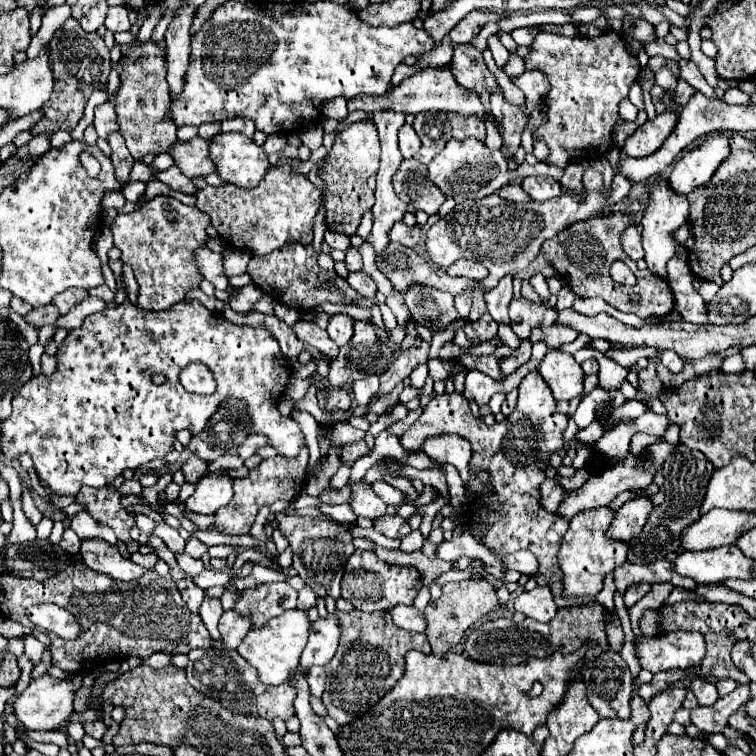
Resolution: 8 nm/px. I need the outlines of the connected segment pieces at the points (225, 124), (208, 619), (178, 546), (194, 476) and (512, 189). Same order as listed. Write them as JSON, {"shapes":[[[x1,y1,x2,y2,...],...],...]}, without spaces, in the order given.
{"shapes":[[[233,117,233,119,221,121,221,131,239,131,239,133,245,133,247,137,253,137,255,125,253,125,253,121,249,121,249,119]],[[203,599,203,605,199,609,199,615,203,619,203,623,207,625,209,633,215,635,219,633,217,631,217,625,219,625,219,619,223,615,223,607,221,607,221,599]],[[163,521,157,523,157,527,153,529,151,535,161,537,163,543,169,547,169,551,173,551,173,553,179,553,179,551,185,549,185,539,179,535,179,531,173,529,173,527,169,527,169,525,163,523]],[[189,455,189,459,181,465,181,473,185,475,185,481,189,481,189,483,197,483,205,469,207,469,207,461,193,457,193,455]],[[507,185,505,189,499,189,497,195,507,201,531,201,531,197,519,185]]]}

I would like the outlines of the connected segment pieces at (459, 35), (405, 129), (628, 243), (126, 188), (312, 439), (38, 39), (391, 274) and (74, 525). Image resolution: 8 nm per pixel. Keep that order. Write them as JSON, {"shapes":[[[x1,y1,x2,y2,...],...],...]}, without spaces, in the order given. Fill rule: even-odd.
{"shapes":[[[471,11,467,13,467,17,463,17,453,31,449,33,453,43,469,43,487,21,497,21,497,13,483,13,483,11]],[[403,125,399,129,399,151,403,155,403,159,411,159,421,147,421,141,415,133,415,129,411,125]],[[631,227,623,233,623,249,625,253,637,261,637,259,643,259,643,247,641,247,641,233,637,227]],[[127,183,123,185,123,195,127,201,137,201,145,191,145,183]],[[293,409,291,417,301,425,301,431,305,435,305,443,307,443,307,449,309,449,309,475,311,475,313,469,319,465,319,459,321,459,321,451,319,451,319,443,317,443,319,423,307,411,295,411]],[[59,5,59,7,55,7,55,9,49,9,47,13,45,13,45,17,43,17,43,25,41,25,41,29,39,29,39,33,31,39,31,45,29,45,29,49,27,49,27,57,29,59,33,59,33,57,37,57,39,53,41,53,41,49,43,49,43,45,53,37,53,33,67,21,71,17,71,5]],[[389,243,385,247,383,253,377,255,377,267,381,269,381,273,395,285,395,289,399,293,407,293,413,285,423,285,423,287,433,287,433,289,439,289,439,291,447,291,451,295,459,295,465,287,473,287,473,303,471,313,469,313,469,321,477,321,487,309,485,309,485,301,483,301,483,295,479,289,477,289,477,283,475,281,469,281,465,277,449,277,443,269,431,265,427,259,423,259,421,255,417,255,417,251,409,249,409,247,403,247,403,245,393,245]],[[81,511,81,513,73,515,69,527,71,527,81,539,85,539,85,537,101,537,101,539,107,541,107,543,113,543,113,545,117,543,117,535,113,533,113,529,109,529,107,525,101,525,99,521,95,521,93,517,89,517,87,511]]]}

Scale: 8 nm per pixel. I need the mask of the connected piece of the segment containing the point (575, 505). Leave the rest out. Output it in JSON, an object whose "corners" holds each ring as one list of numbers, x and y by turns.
{"corners":[[629,455,625,461,607,467,601,475,591,475,583,487,569,491,561,501,557,515,571,519,581,511,611,503,621,491,627,491,631,487,645,489,651,481,653,477,649,477,649,467,641,467,637,459]]}

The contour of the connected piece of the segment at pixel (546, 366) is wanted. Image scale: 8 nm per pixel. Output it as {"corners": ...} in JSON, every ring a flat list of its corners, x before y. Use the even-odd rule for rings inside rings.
{"corners":[[559,349,549,351,537,371,545,379,557,401,571,401,573,397,579,397,583,393,583,369,571,353]]}

